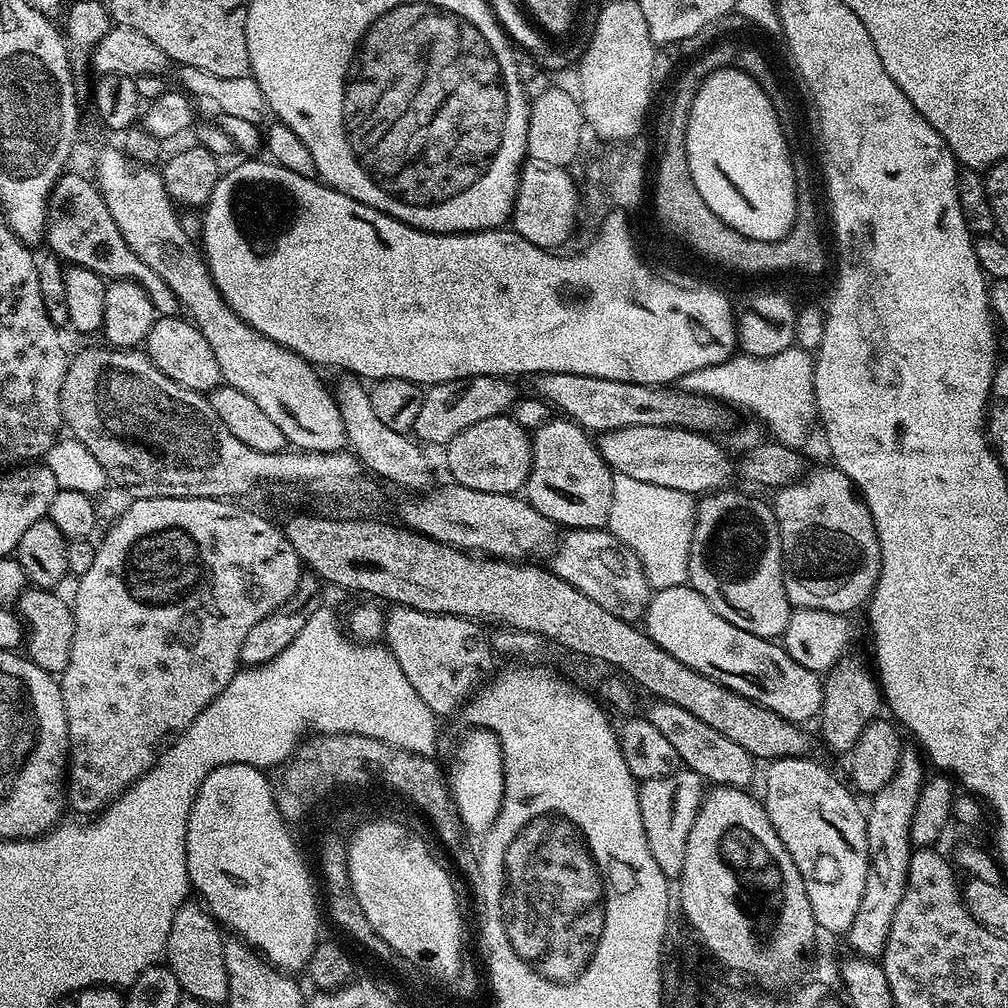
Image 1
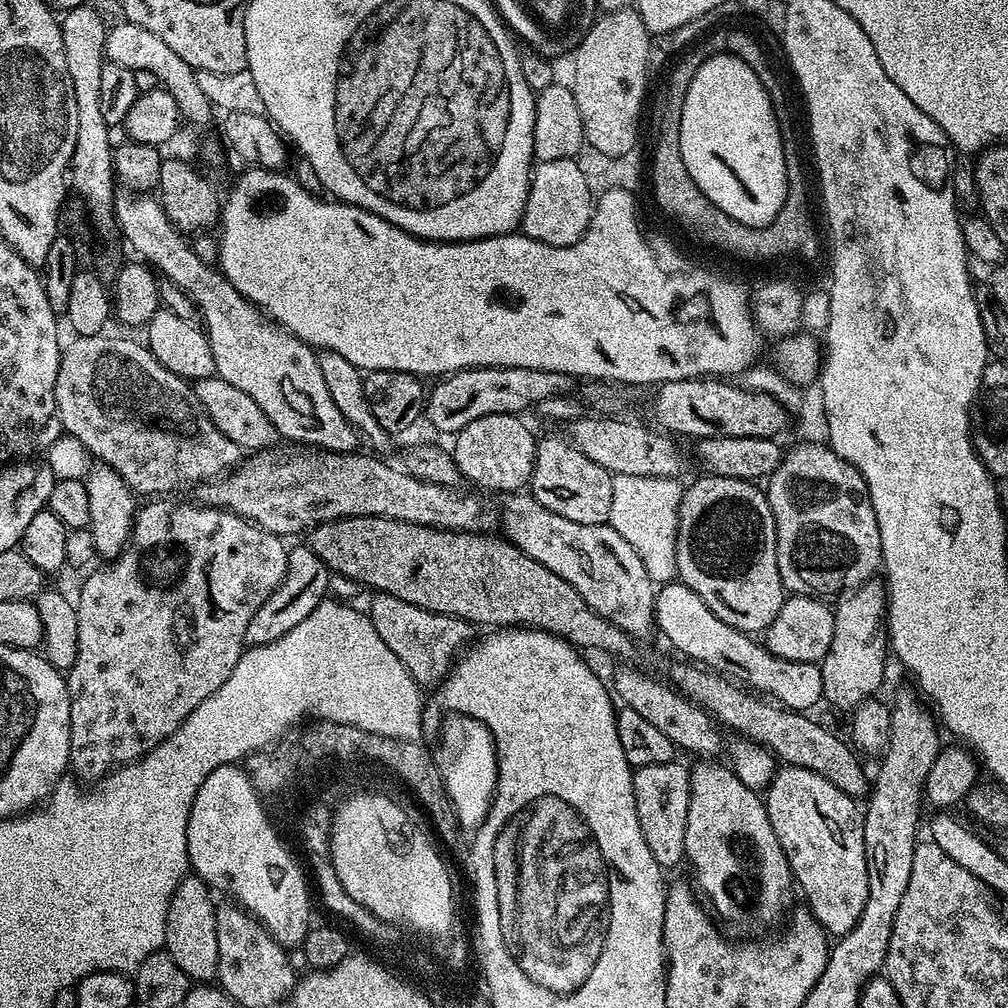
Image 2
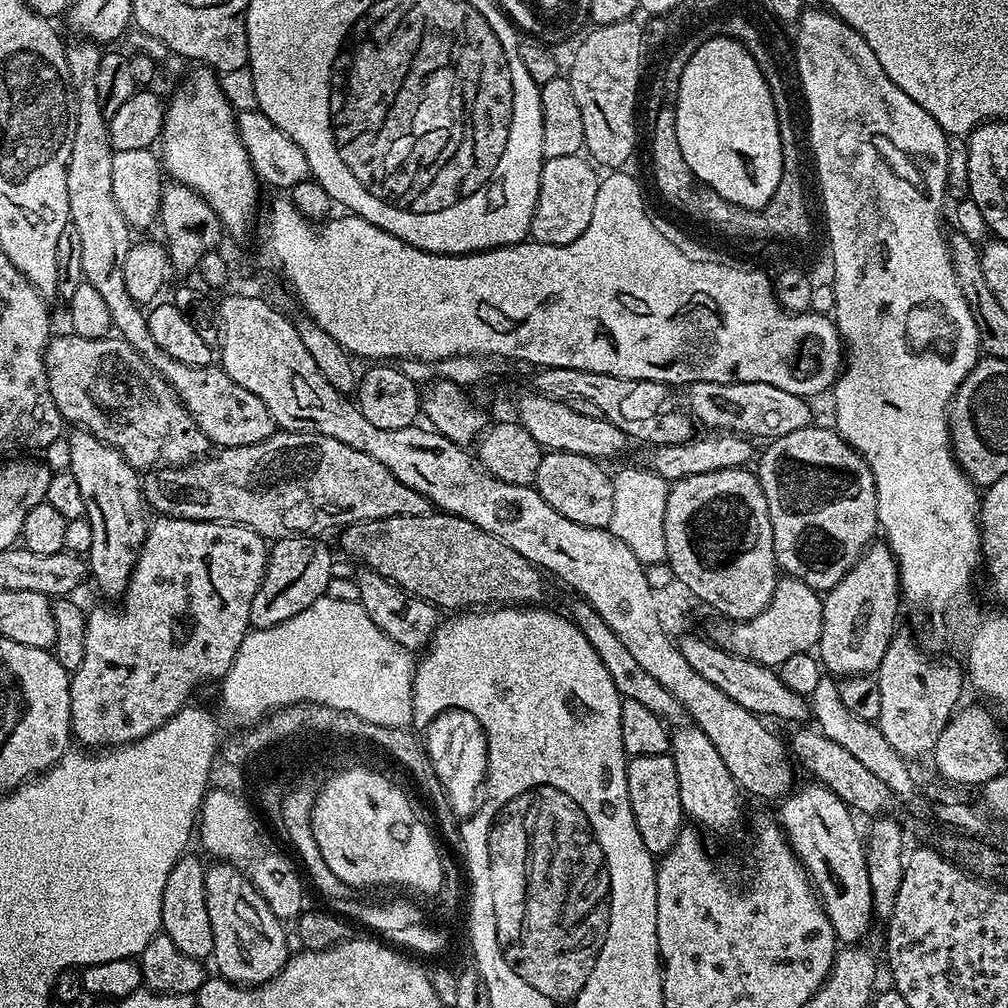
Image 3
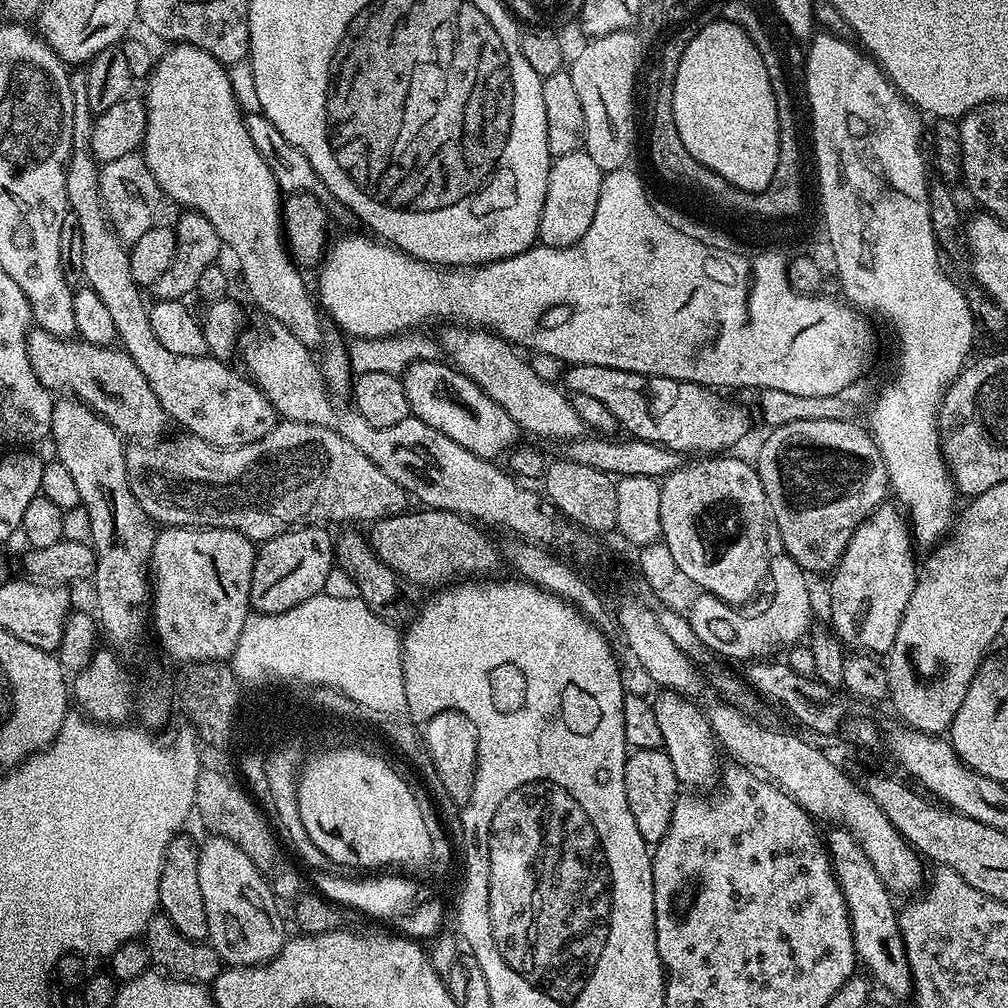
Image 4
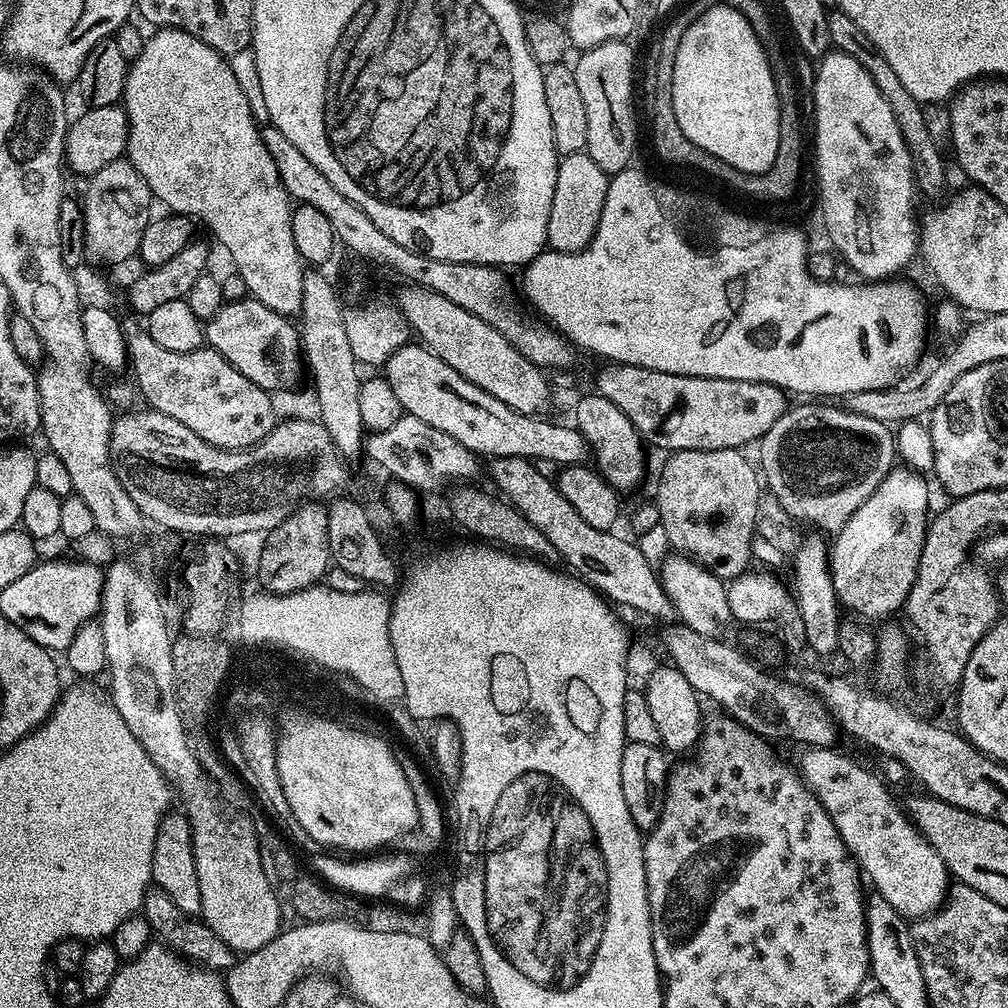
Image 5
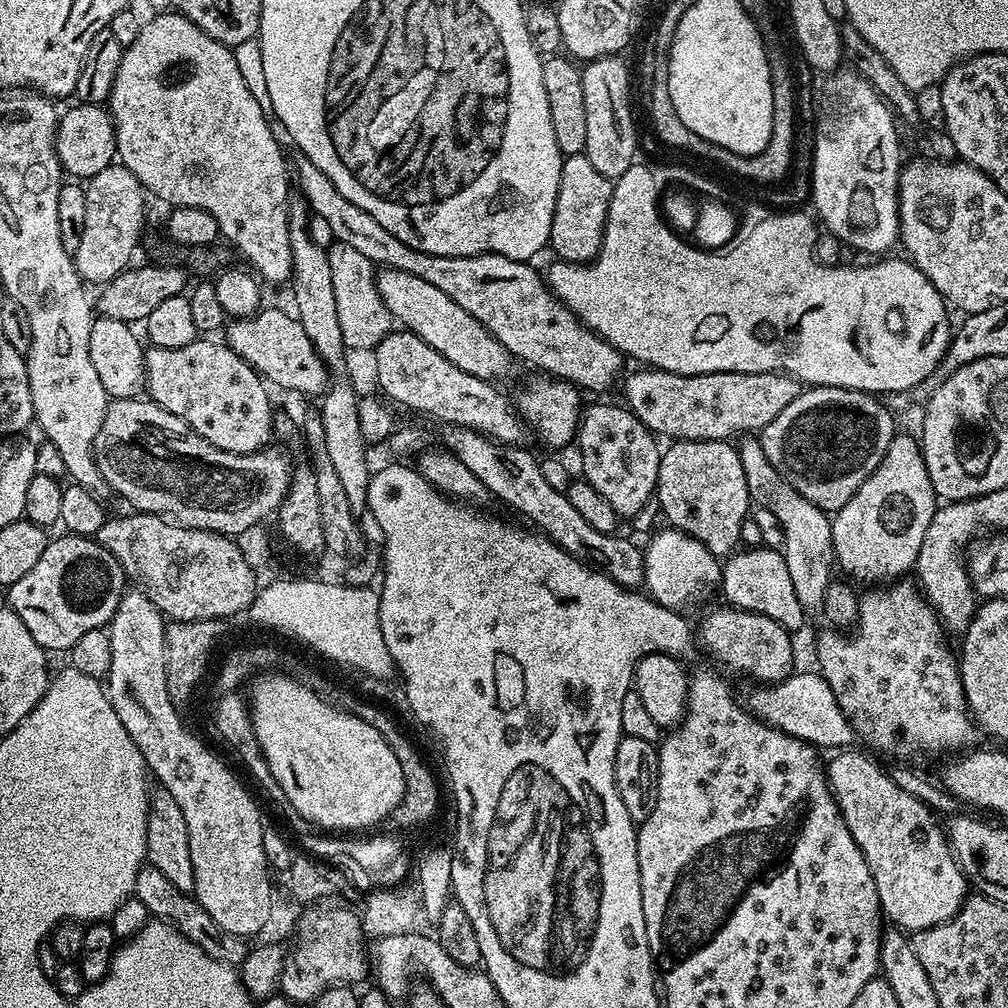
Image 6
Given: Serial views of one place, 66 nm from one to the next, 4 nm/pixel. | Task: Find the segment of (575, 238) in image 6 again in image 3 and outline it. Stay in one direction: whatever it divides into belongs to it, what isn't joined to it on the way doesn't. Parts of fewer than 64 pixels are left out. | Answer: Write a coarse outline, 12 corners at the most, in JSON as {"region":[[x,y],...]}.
{"region":[[580,154],[545,160],[530,233],[582,235],[601,182]]}

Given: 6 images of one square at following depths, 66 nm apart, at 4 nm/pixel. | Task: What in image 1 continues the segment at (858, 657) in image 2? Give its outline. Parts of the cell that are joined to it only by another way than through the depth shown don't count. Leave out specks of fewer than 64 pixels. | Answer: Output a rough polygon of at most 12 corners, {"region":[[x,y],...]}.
{"region":[[839,660],[823,677],[818,715],[830,751],[851,753],[881,715],[869,665]]}

